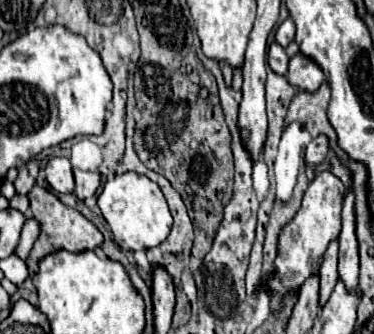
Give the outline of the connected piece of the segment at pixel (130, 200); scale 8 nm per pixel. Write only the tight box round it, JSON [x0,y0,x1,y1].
[97,173,173,251]

